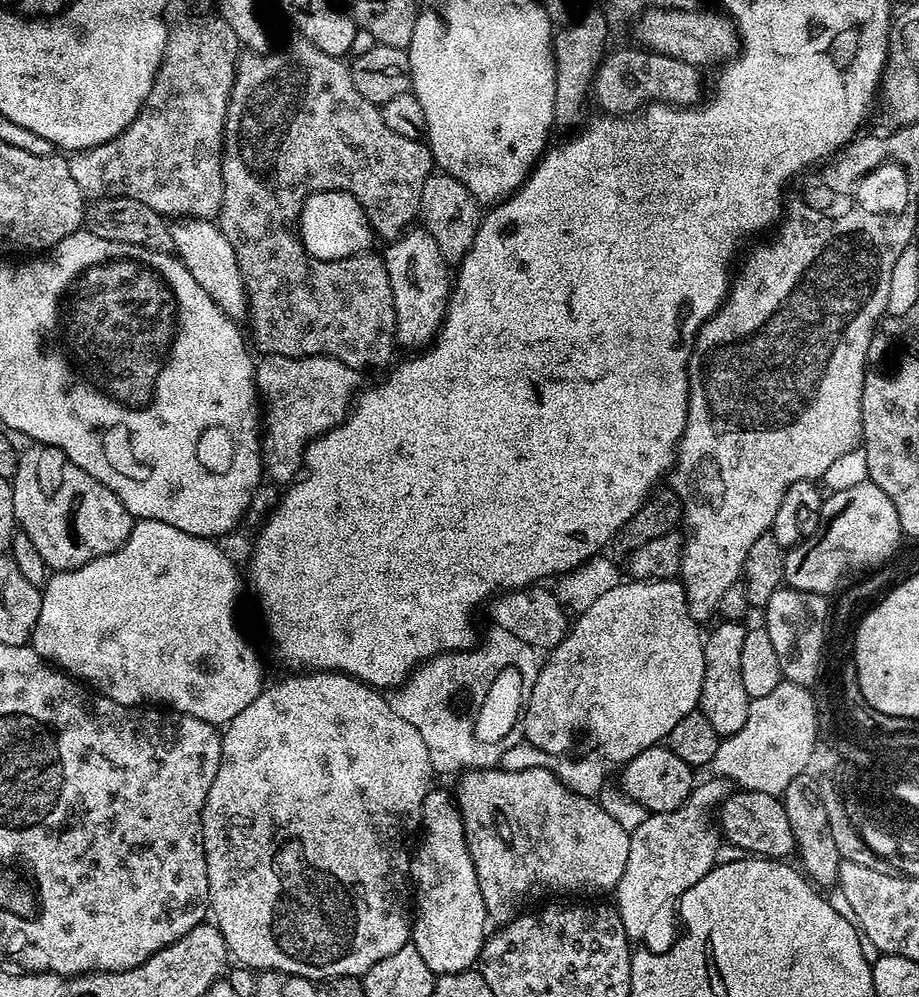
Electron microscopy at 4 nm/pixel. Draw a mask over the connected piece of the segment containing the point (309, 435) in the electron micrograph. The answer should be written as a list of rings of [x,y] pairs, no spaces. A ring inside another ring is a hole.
[[[264,354],[255,366],[256,390],[262,401],[262,468],[280,486],[287,486],[301,471],[308,445],[348,419],[362,388],[361,373],[329,356]]]

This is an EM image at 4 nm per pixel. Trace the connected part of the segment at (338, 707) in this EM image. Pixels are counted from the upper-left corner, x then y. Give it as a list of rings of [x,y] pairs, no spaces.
[[[315,670],[305,671],[303,674],[288,674],[285,680],[280,680],[277,684],[269,683],[263,692],[238,714],[223,729],[220,737],[222,754],[218,762],[218,774],[210,786],[210,794],[206,794],[204,812],[202,814],[202,834],[204,835],[204,853],[206,854],[206,878],[208,879],[208,907],[211,919],[214,921],[217,930],[222,934],[226,942],[231,959],[237,965],[253,970],[263,970],[266,972],[285,972],[295,976],[305,976],[307,980],[317,981],[322,978],[330,978],[334,974],[350,974],[351,976],[363,977],[364,973],[370,970],[382,958],[387,958],[397,950],[402,950],[412,938],[412,922],[414,919],[414,896],[410,891],[410,873],[412,862],[410,859],[410,848],[408,852],[408,839],[412,836],[412,831],[420,828],[420,815],[422,814],[422,802],[426,802],[426,794],[433,788],[434,769],[430,762],[430,750],[426,750],[426,742],[422,742],[422,734],[406,722],[406,718],[398,718],[394,710],[391,699],[381,689],[373,688],[371,684],[364,684],[360,680],[355,680],[352,676],[345,676],[343,672],[317,672]]]

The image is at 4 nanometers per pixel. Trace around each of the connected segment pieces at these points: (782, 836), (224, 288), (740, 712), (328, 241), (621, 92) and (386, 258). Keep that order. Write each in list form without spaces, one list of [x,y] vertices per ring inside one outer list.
[[[743,790],[733,791],[718,809],[718,828],[722,833],[723,839],[728,840],[736,848],[741,848],[741,853],[751,854],[756,858],[788,858],[796,851],[796,839],[790,830],[790,818],[786,818],[784,802],[780,796],[771,796],[761,792],[745,792]]]
[[[186,216],[171,221],[174,254],[190,270],[190,275],[198,281],[198,286],[214,298],[214,302],[230,319],[243,321],[248,314],[248,295],[242,282],[242,274],[238,270],[238,258],[234,254],[234,246],[226,242],[226,234],[222,234],[219,223],[208,218]]]
[[[725,619],[709,636],[707,633],[703,637],[704,681],[698,708],[721,738],[738,734],[746,723],[750,701],[746,686],[742,686],[742,642],[746,642],[747,633],[743,623]]]
[[[312,192],[300,208],[298,235],[309,256],[335,260],[338,254],[359,254],[371,249],[374,229],[360,201],[348,192]]]
[[[639,46],[632,48],[616,48],[605,51],[600,59],[600,65],[596,67],[596,77],[592,79],[591,99],[601,113],[610,116],[630,116],[640,111],[642,106],[653,102],[662,104],[674,104],[677,106],[692,106],[701,99],[700,96],[700,72],[701,69],[695,64],[687,64],[678,58],[670,58],[666,54],[649,52]]]
[[[423,226],[409,227],[389,244],[392,245],[382,252],[382,259],[394,298],[395,343],[412,348],[408,350],[420,350],[431,345],[440,327],[444,325],[450,295],[450,265],[442,250],[438,250],[438,242],[434,242],[432,235]]]

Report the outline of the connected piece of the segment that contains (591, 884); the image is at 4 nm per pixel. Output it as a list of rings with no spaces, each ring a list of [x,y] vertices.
[[[499,766],[494,768],[473,768],[471,770],[465,771],[463,775],[459,777],[460,785],[454,788],[454,795],[456,798],[456,804],[460,808],[460,813],[462,814],[462,822],[464,823],[464,833],[466,834],[466,846],[470,850],[470,858],[474,858],[474,874],[478,874],[478,890],[482,890],[482,898],[484,899],[484,904],[488,908],[488,923],[492,926],[503,926],[509,924],[512,919],[518,915],[518,910],[523,909],[528,899],[536,900],[539,896],[544,896],[547,892],[584,892],[587,888],[608,888],[608,890],[615,889],[616,883],[622,878],[622,870],[626,870],[626,858],[630,854],[630,834],[626,830],[622,830],[622,826],[618,826],[618,822],[614,818],[610,818],[610,814],[606,814],[606,810],[602,807],[599,802],[590,797],[582,797],[577,793],[571,791],[567,788],[563,781],[560,780],[556,773],[548,768],[538,768],[538,769],[526,769],[521,772],[511,772]]]

